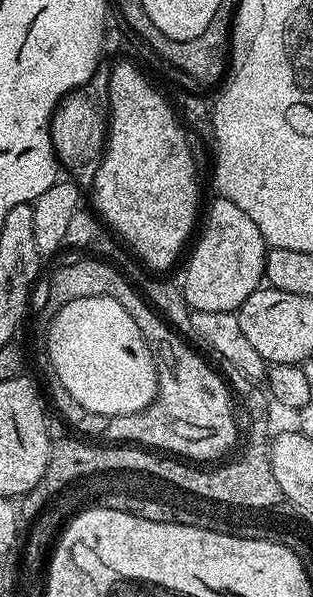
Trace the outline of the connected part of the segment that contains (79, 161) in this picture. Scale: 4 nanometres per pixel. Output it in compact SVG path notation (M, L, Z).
M106 60L96 67L96 86L92 90L84 90L81 86L73 91L76 98L70 93L59 102L51 118L51 144L55 150L57 161L61 167L65 165L77 166L83 170L92 170L99 165L103 157L107 141L107 90L108 75L113 65Z

